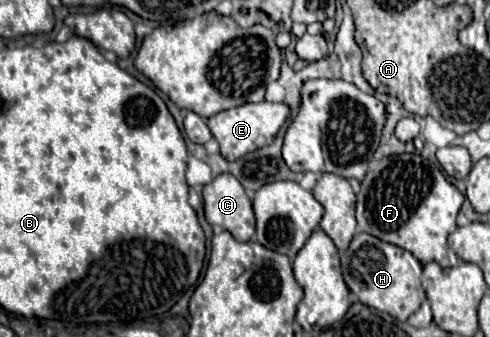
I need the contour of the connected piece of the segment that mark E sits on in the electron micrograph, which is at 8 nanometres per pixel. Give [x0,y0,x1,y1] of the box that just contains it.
[210,100,290,160]

